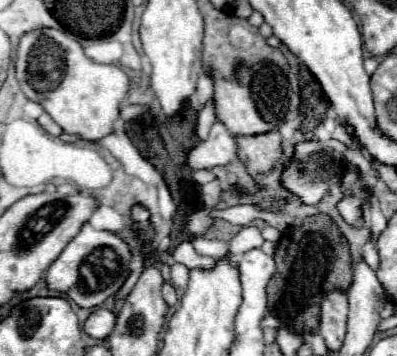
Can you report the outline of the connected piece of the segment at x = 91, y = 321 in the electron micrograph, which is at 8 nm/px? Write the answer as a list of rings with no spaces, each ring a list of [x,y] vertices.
[[[98,308],[86,318],[84,332],[92,338],[106,338],[106,336],[110,336],[110,332],[114,328],[114,322],[116,322],[116,316],[110,310]]]

